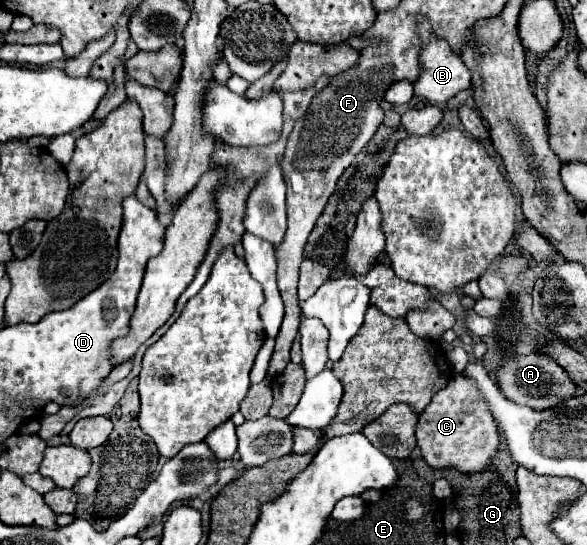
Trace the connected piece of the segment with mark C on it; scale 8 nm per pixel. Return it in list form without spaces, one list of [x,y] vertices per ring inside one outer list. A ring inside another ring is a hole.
[[[454,374],[450,384],[434,394],[430,406],[420,414],[416,440],[430,468],[456,468],[460,472],[482,472],[494,460],[500,436],[482,396],[474,388],[474,380]]]

